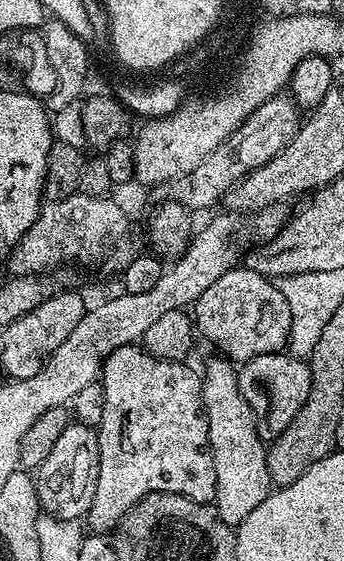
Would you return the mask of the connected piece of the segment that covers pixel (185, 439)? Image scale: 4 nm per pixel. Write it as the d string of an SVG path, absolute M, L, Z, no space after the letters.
M136 344L118 348L104 361L104 407L98 427L98 484L86 515L86 526L88 522L87 529L91 533L104 536L115 531L116 525L145 494L181 494L195 502L215 503L216 477L208 443L208 417L204 415L202 378L188 365L187 361L171 362L150 356Z

